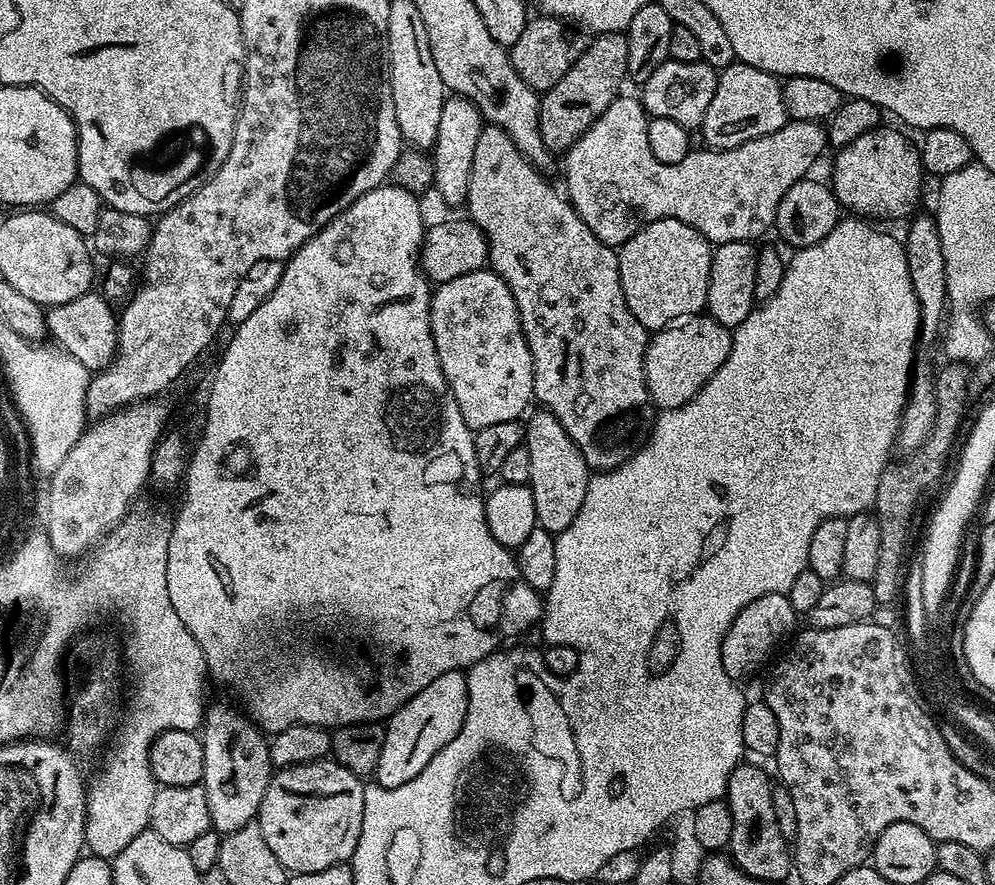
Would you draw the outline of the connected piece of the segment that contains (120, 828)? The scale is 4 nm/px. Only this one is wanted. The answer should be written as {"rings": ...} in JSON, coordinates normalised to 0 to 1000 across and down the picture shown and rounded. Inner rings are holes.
{"rings":[[[102,867],[97,872],[86,890],[88,919],[84,953],[91,966],[112,973],[113,968],[127,960],[127,956],[131,956],[131,951],[135,951],[135,947],[139,947],[139,942],[150,934],[153,915],[159,907],[159,887],[151,868]]]}

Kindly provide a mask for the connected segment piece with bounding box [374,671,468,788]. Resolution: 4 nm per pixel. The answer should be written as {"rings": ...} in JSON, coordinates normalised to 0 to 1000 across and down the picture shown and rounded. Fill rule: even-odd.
{"rings":[[[465,758],[440,762],[432,775],[424,775],[416,789],[412,789],[388,815],[384,853],[376,873],[377,885],[386,890],[405,888],[412,879],[420,879],[424,870],[444,843],[448,843],[464,825],[470,801],[470,766]]]}

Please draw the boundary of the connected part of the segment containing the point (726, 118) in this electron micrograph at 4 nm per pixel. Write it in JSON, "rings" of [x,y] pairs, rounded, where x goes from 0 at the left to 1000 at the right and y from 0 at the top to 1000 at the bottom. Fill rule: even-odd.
{"rings":[[[738,70],[721,85],[718,112],[710,120],[703,148],[708,149],[713,168],[727,169],[741,167],[746,160],[763,154],[776,154],[792,137],[785,92],[764,77]]]}

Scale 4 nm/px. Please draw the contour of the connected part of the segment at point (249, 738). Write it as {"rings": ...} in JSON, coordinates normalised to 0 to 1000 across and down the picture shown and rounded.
{"rings":[[[209,795],[203,812],[205,837],[203,898],[205,912],[211,915],[213,936],[222,942],[243,938],[243,933],[254,930],[260,923],[263,897],[267,897],[267,888],[273,881],[275,871],[266,828],[240,799],[237,800],[232,800],[229,795]]]}

